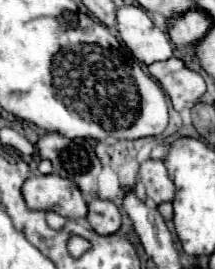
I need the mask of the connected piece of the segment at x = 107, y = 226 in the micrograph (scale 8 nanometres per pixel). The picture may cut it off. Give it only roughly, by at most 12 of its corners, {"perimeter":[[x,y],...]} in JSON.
{"perimeter":[[89,201],[87,221],[99,235],[113,235],[123,215],[113,201]]}

